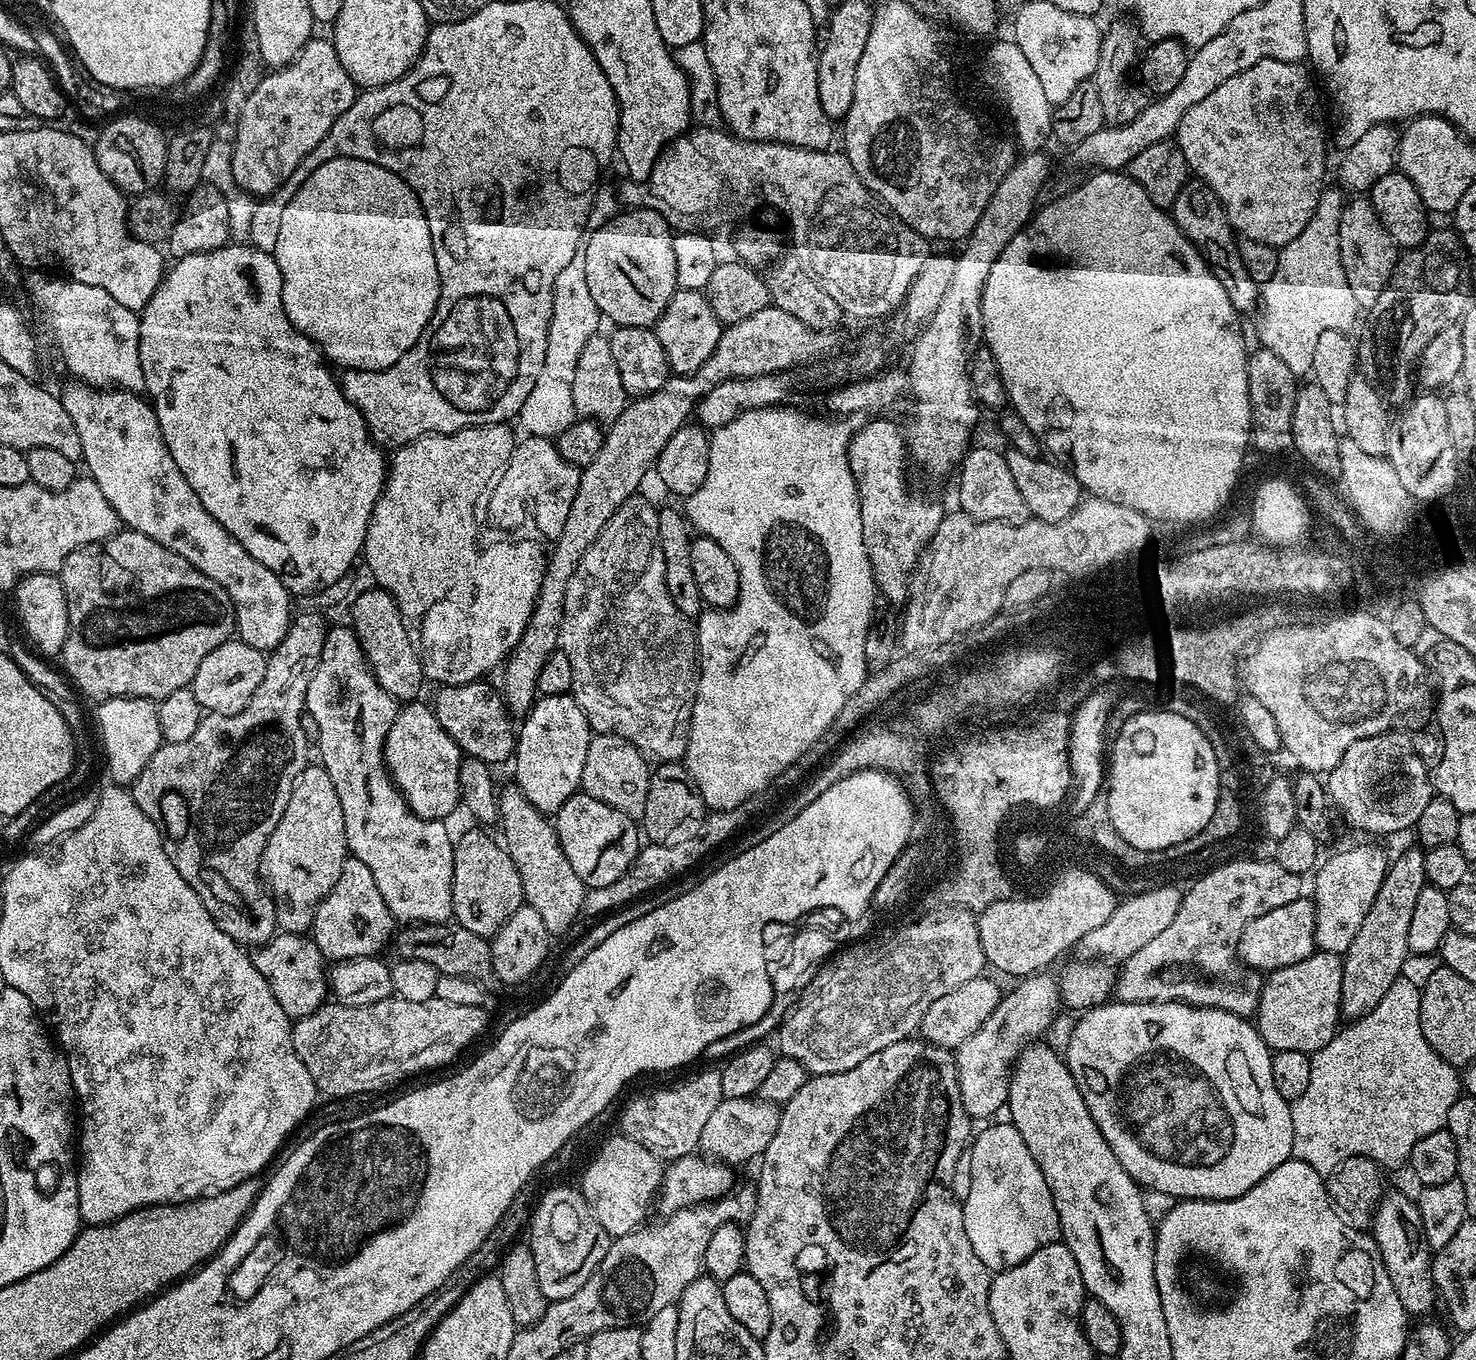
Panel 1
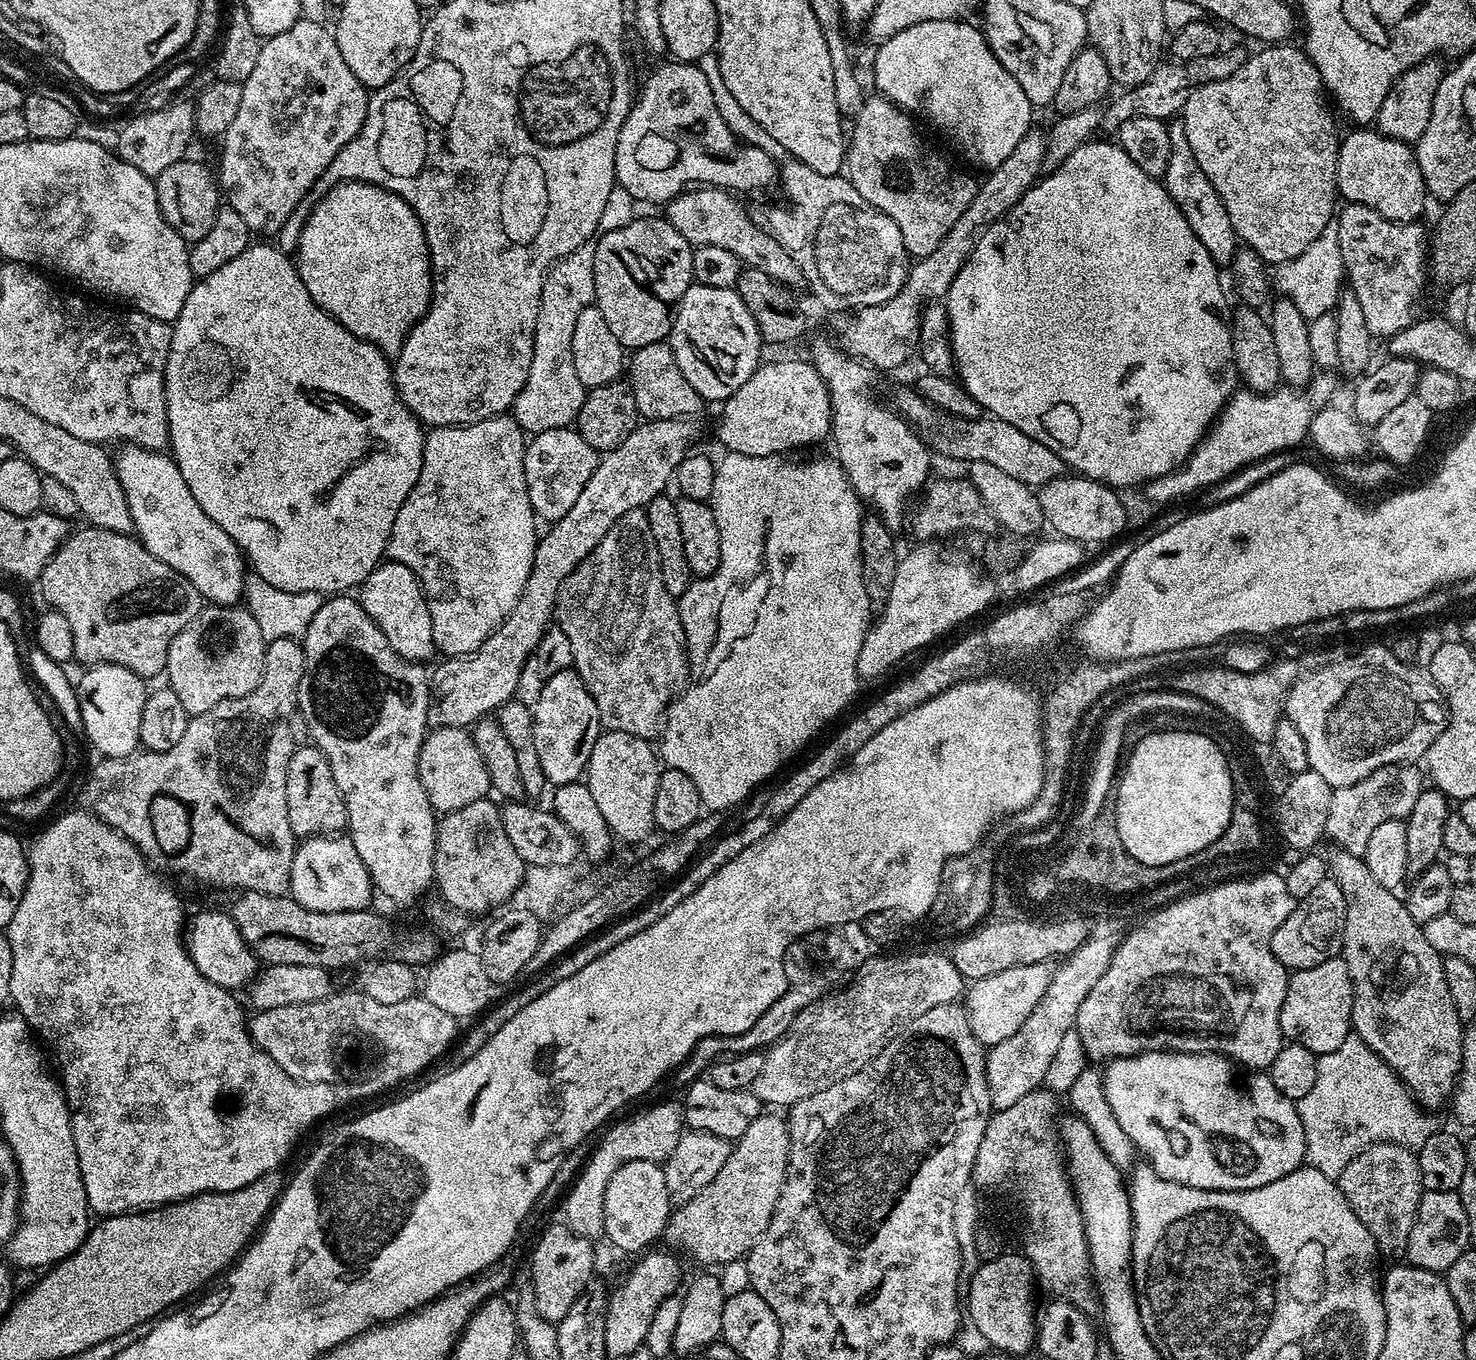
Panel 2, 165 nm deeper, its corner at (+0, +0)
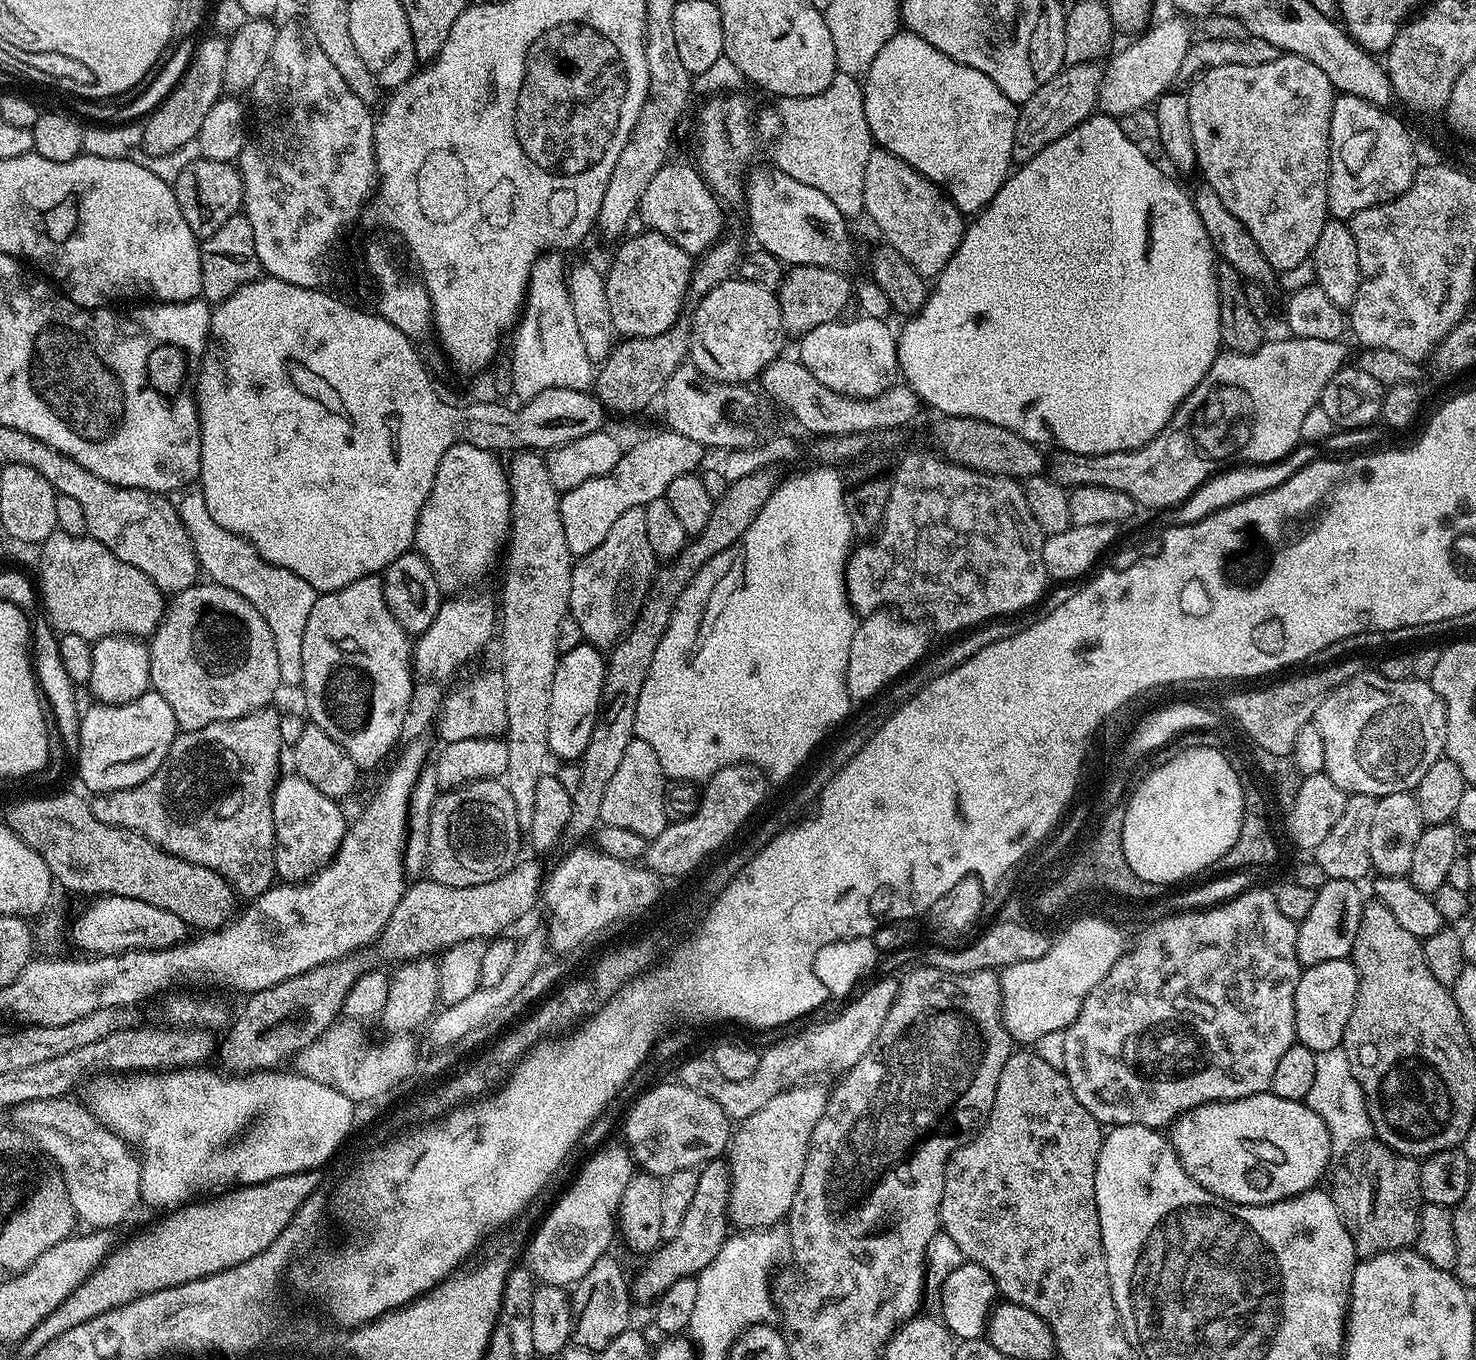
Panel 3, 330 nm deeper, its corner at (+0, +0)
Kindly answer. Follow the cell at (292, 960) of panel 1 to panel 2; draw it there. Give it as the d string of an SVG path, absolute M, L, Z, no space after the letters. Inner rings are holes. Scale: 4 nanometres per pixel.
M212 908L209 912L200 912L196 917L191 917L186 928L186 943L188 952L192 956L194 966L214 986L222 986L229 990L243 989L256 979L258 959L248 948L248 943L242 938L238 926L232 916L227 912L219 912Z

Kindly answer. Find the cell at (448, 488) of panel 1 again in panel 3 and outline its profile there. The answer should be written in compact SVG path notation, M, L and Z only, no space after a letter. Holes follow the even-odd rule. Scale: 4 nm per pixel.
M452 444L442 462L438 462L438 474L434 486L418 514L415 551L424 557L432 568L434 578L441 589L456 594L471 589L492 567L497 567L498 557L508 539L508 525L512 523L512 495L508 489L508 473L495 451L480 448L477 444Z

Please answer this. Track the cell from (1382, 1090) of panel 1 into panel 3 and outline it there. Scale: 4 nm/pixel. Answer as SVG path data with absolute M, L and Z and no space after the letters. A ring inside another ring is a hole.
M1343 1047L1316 1053L1314 1067L1314 1082L1310 1085L1306 1103L1308 1108L1314 1110L1314 1114L1318 1114L1318 1118L1322 1118L1322 1122L1326 1124L1333 1157L1343 1158L1355 1144L1373 1139L1368 1103L1362 1094L1362 1086L1358 1086L1358 1078L1354 1078Z

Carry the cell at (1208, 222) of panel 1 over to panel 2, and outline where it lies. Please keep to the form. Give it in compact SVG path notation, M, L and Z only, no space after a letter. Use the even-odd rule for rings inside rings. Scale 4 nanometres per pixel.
M1176 118L1168 124L1170 134L1170 162L1166 165L1166 174L1162 178L1164 189L1170 194L1174 206L1182 210L1182 218L1190 222L1190 230L1206 246L1206 254L1210 254L1217 266L1231 265L1238 247L1236 231L1230 226L1230 214L1226 214L1226 206L1222 206L1222 198L1218 198L1218 190L1210 186L1210 178L1202 174L1202 166L1198 166L1198 158L1194 158L1194 150L1190 150L1190 142L1186 142L1183 119Z

